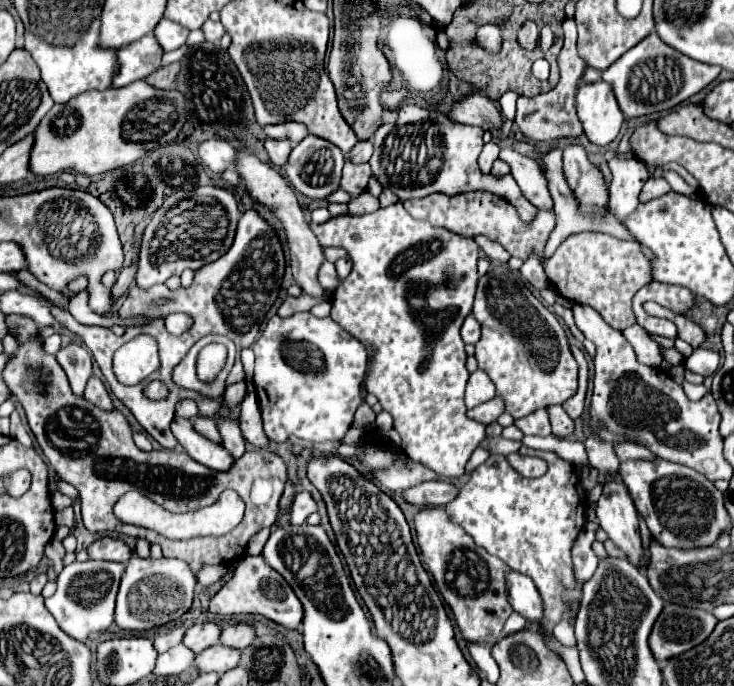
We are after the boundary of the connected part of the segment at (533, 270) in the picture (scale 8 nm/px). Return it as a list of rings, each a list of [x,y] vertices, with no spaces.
[[[528,258],[528,260],[522,264],[520,274],[522,274],[522,278],[524,278],[528,284],[532,284],[536,290],[542,290],[542,288],[548,286],[546,276],[544,276],[544,270],[542,270],[542,264],[540,264],[538,258]]]

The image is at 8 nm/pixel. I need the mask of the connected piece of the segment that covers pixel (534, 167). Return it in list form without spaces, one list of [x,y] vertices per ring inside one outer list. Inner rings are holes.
[[[512,148],[500,150],[500,160],[508,162],[512,176],[514,176],[522,194],[538,208],[552,208],[552,198],[544,196],[542,185],[547,184],[543,169],[539,163],[525,155],[518,154]]]

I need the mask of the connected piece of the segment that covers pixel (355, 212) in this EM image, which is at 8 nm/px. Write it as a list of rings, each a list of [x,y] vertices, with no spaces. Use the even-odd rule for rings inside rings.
[[[362,192],[362,194],[354,196],[354,198],[348,202],[348,210],[350,210],[352,216],[364,216],[364,214],[376,212],[378,208],[380,208],[378,198],[372,196],[370,192]]]

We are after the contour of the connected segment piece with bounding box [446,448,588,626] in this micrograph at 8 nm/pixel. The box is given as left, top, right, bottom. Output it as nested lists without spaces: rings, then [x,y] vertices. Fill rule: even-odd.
[[[528,448],[528,456],[546,460],[548,472],[540,478],[524,478],[508,464],[506,456],[492,454],[472,472],[472,478],[460,494],[446,504],[446,512],[488,554],[498,556],[512,570],[534,580],[548,624],[558,624],[564,614],[570,614],[570,624],[574,626],[584,582],[574,576],[572,546],[586,524],[588,498],[574,464],[546,450]]]

